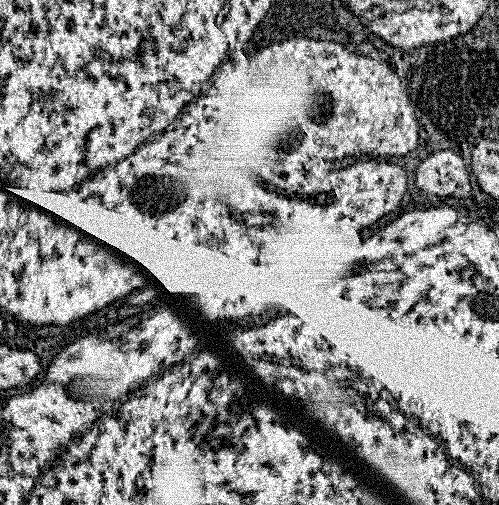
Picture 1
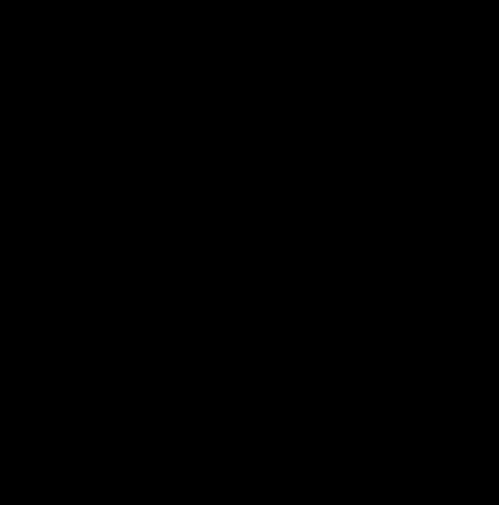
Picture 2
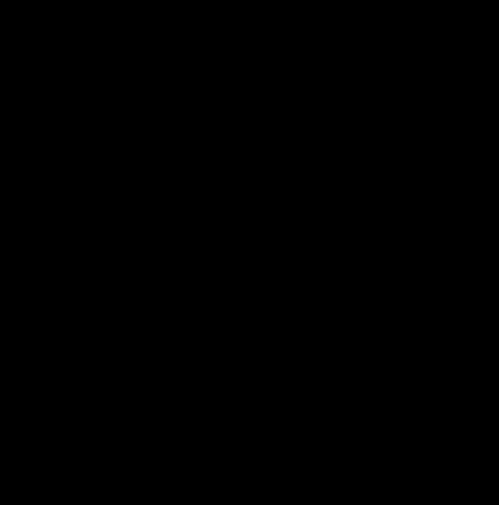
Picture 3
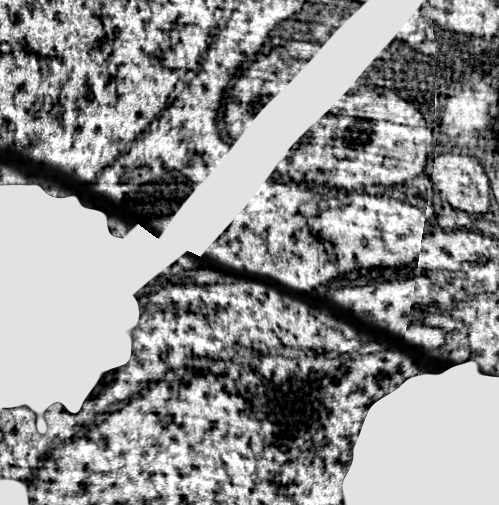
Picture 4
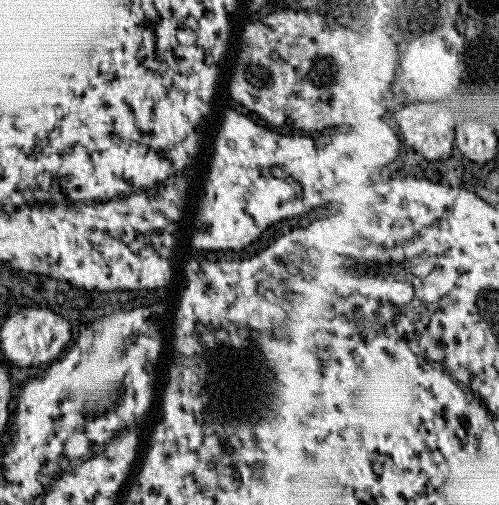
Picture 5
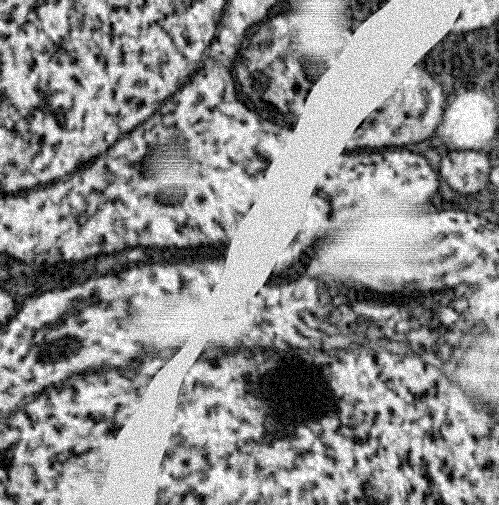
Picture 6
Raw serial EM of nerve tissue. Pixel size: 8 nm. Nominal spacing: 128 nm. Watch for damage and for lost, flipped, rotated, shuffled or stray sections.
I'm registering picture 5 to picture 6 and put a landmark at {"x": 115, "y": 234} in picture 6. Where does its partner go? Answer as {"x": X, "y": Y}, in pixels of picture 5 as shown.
{"x": 159, "y": 267}

